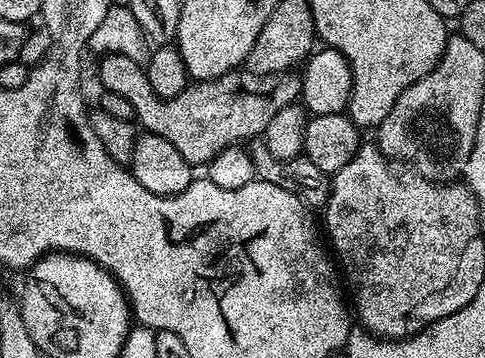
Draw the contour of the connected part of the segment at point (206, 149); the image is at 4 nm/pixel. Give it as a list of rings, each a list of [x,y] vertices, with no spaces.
[[[111,53],[102,55],[99,62],[97,76],[101,79],[100,87],[111,94],[123,94],[123,98],[131,102],[136,123],[146,132],[167,138],[167,142],[171,142],[171,146],[175,146],[175,150],[179,150],[179,154],[183,154],[183,158],[194,166],[208,165],[224,148],[260,137],[267,130],[271,118],[301,95],[300,75],[258,78],[248,70],[238,70],[214,80],[190,83],[183,94],[175,94],[175,98],[170,100],[160,100],[151,90],[151,82],[147,82],[145,69],[138,61]]]

